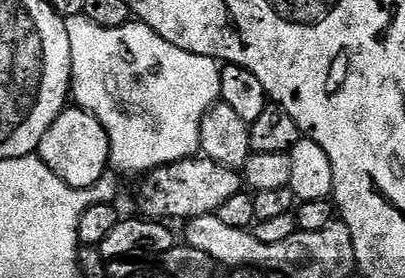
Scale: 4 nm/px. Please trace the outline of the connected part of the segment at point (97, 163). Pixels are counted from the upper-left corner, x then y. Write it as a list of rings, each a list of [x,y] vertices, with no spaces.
[[[68,106],[53,126],[45,130],[37,156],[50,172],[71,188],[94,188],[100,183],[103,171],[109,168],[110,142],[96,117],[78,106]]]

